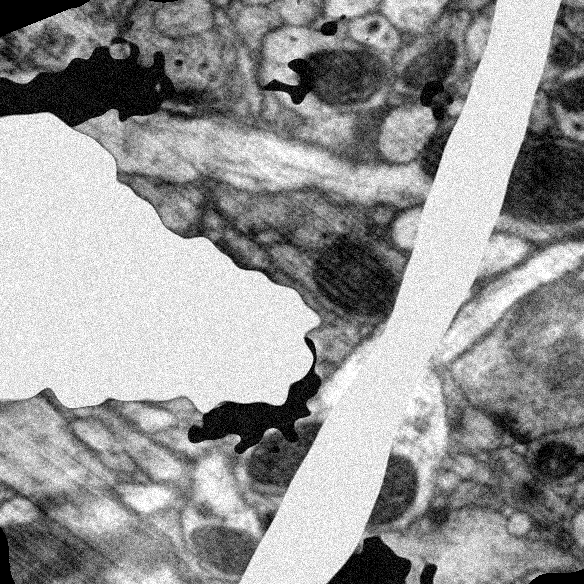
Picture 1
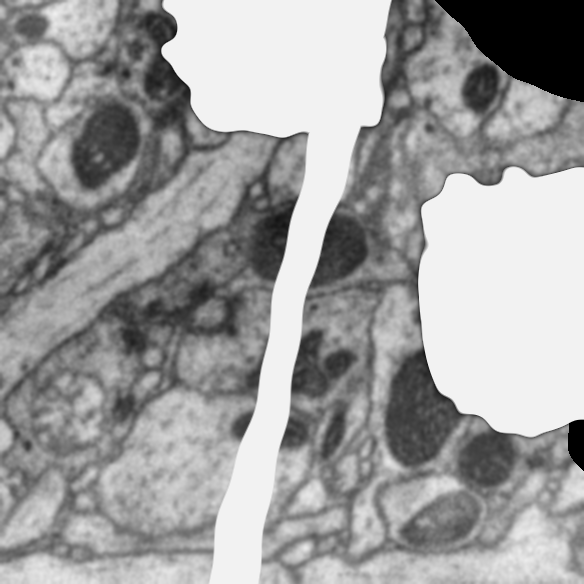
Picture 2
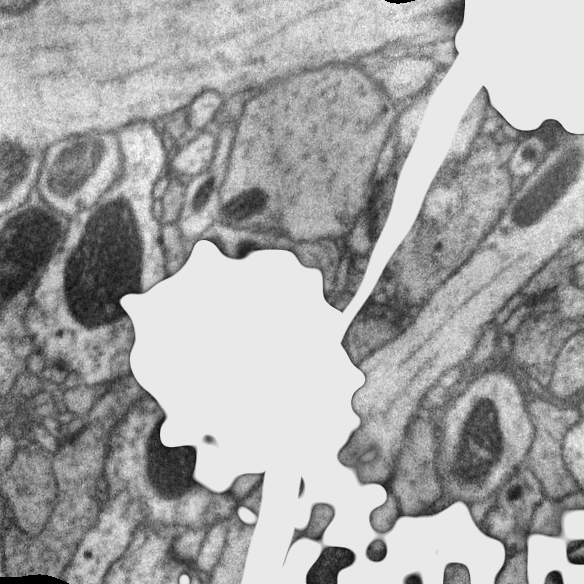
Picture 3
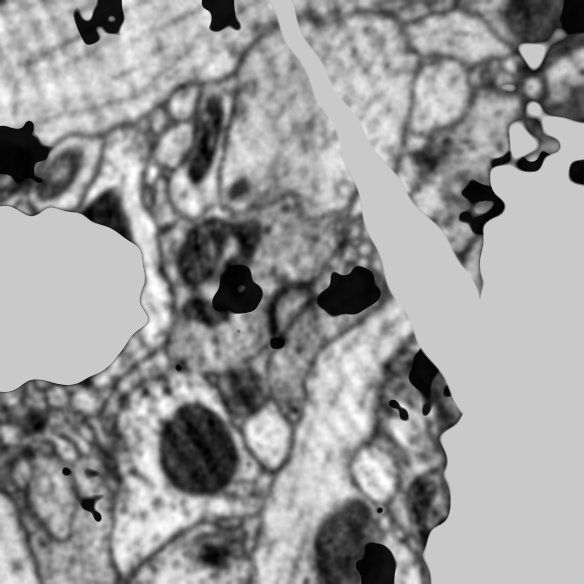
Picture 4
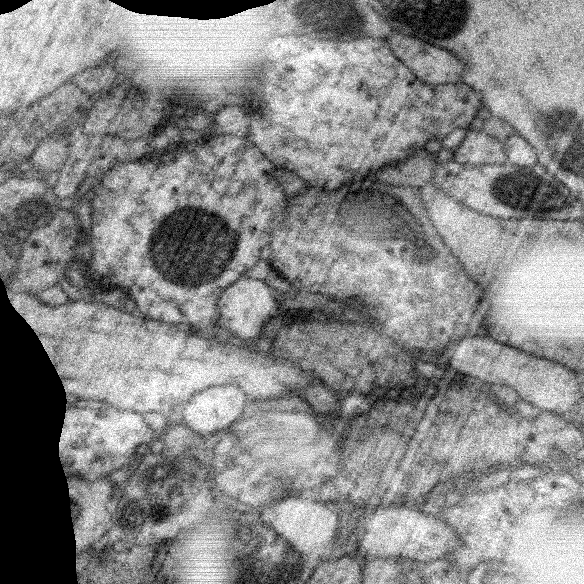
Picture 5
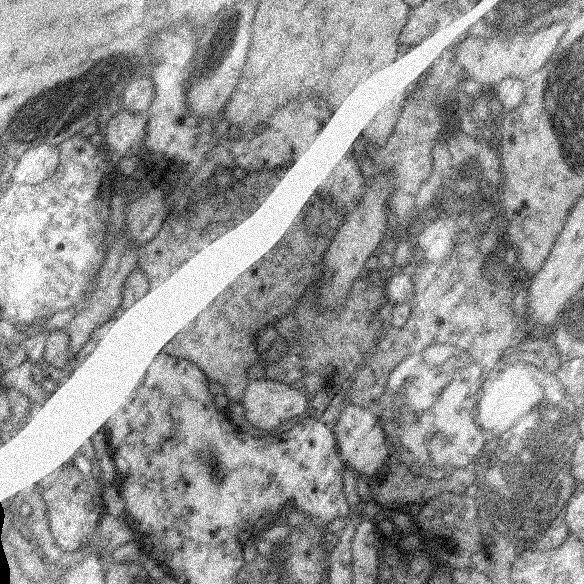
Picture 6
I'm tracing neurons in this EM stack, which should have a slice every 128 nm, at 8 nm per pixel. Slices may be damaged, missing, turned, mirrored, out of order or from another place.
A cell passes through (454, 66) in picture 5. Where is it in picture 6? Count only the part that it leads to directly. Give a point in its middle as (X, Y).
(38, 166)

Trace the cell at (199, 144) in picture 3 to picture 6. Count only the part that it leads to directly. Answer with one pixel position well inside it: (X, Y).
(126, 134)

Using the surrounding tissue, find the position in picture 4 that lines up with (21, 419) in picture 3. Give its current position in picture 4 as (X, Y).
(41, 428)

